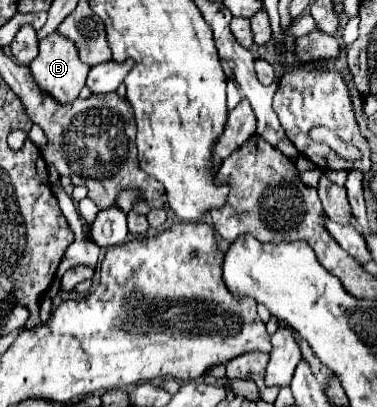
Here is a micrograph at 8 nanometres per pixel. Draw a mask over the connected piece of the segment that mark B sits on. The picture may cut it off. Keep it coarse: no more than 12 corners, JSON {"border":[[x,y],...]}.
{"border":[[57,31],[29,67],[57,101],[73,101],[91,67]]}

